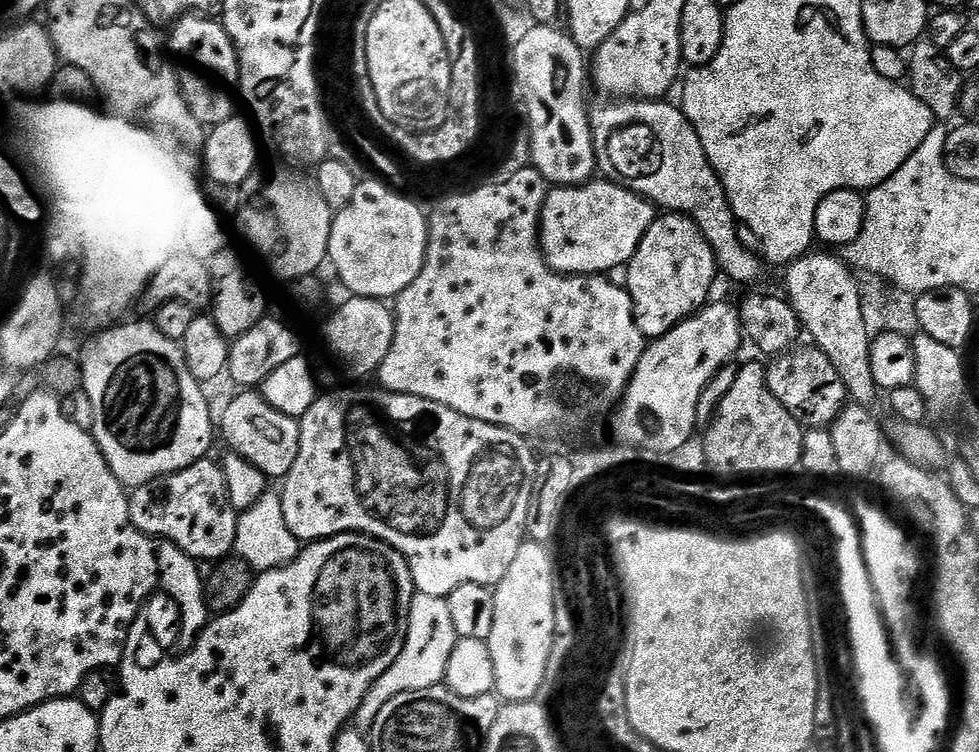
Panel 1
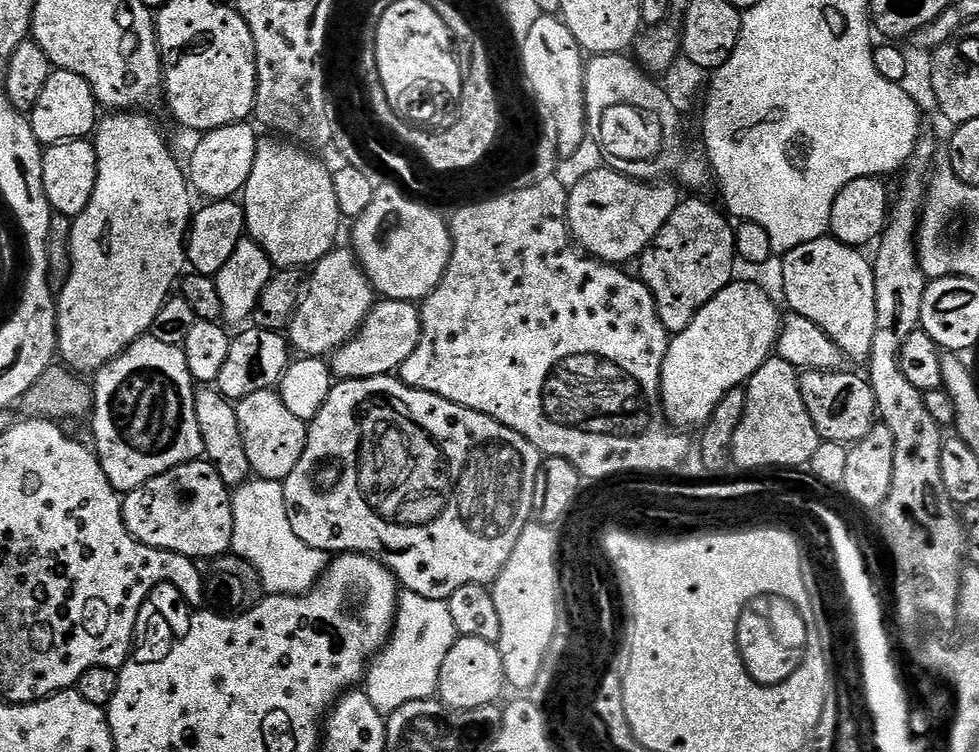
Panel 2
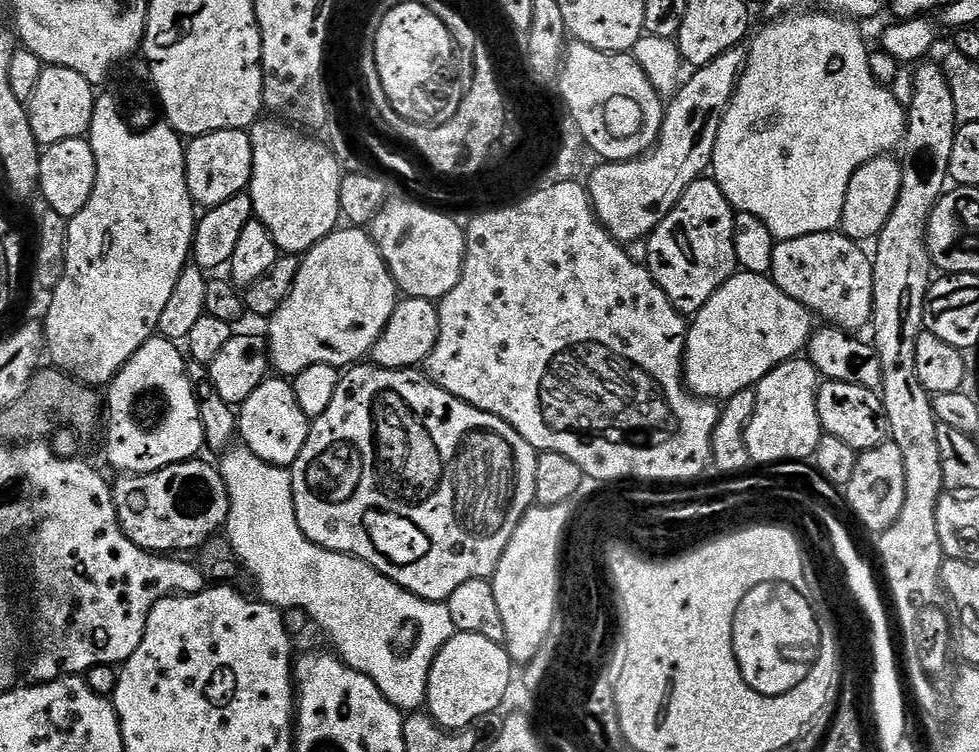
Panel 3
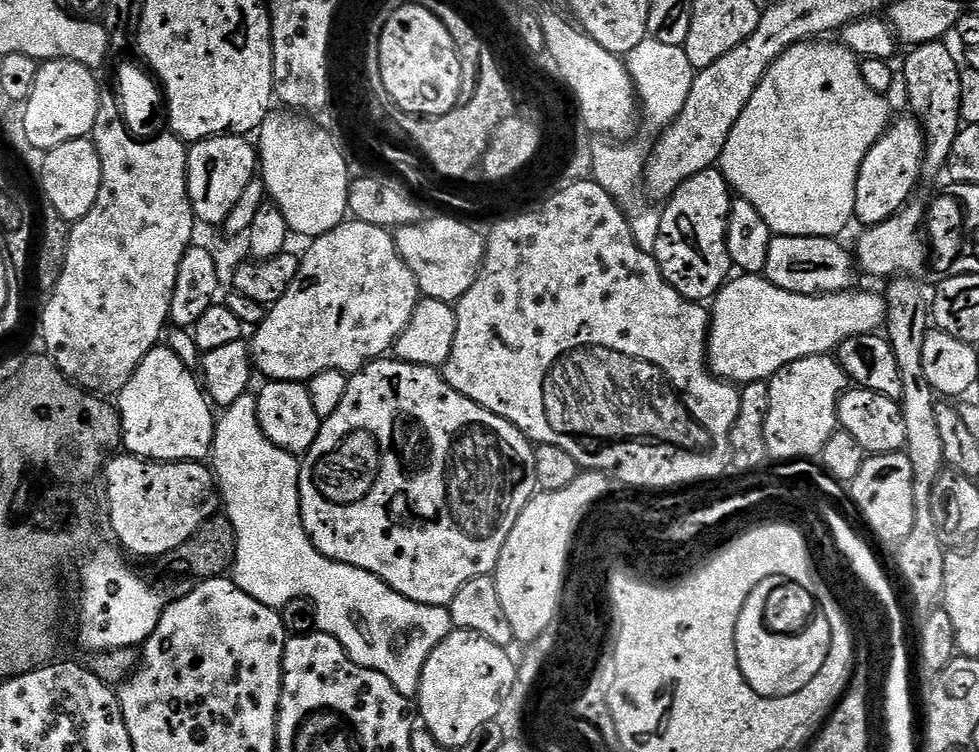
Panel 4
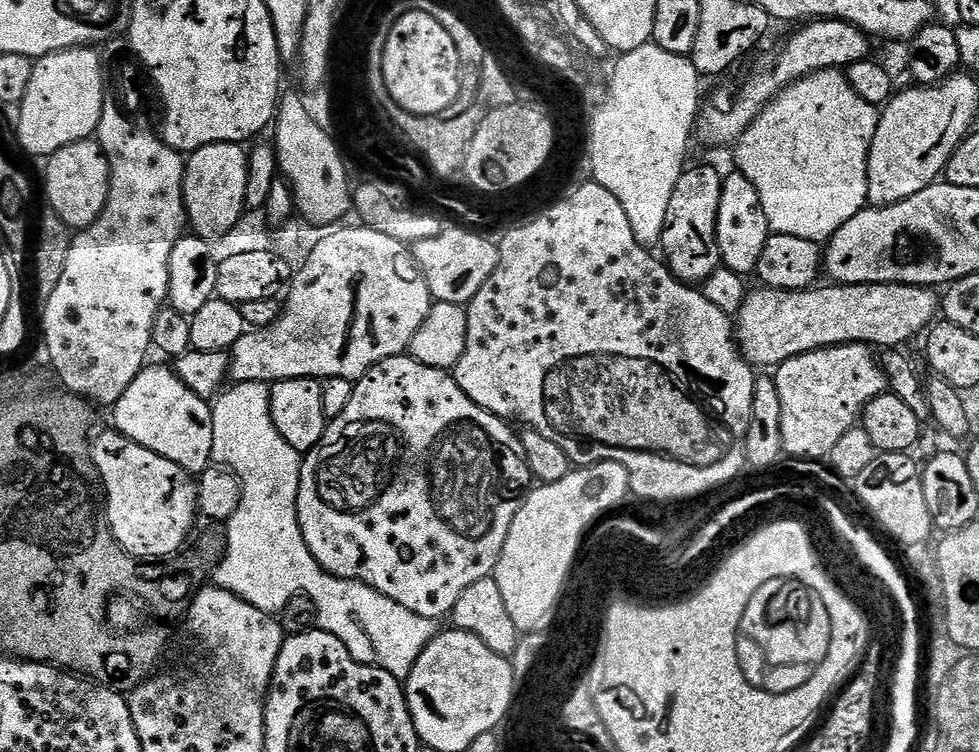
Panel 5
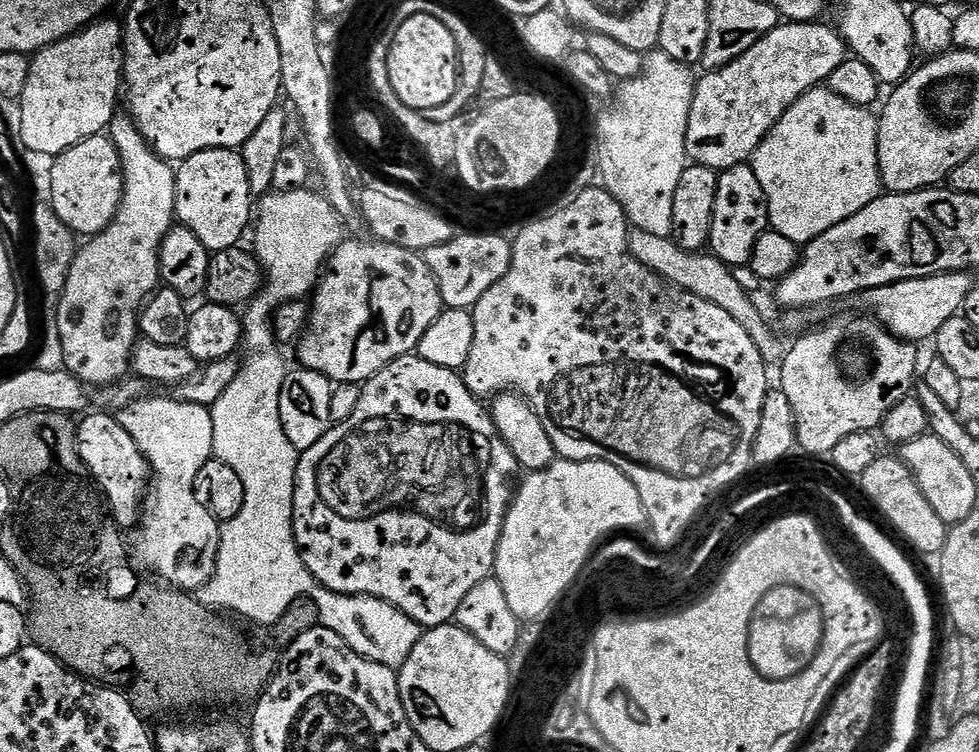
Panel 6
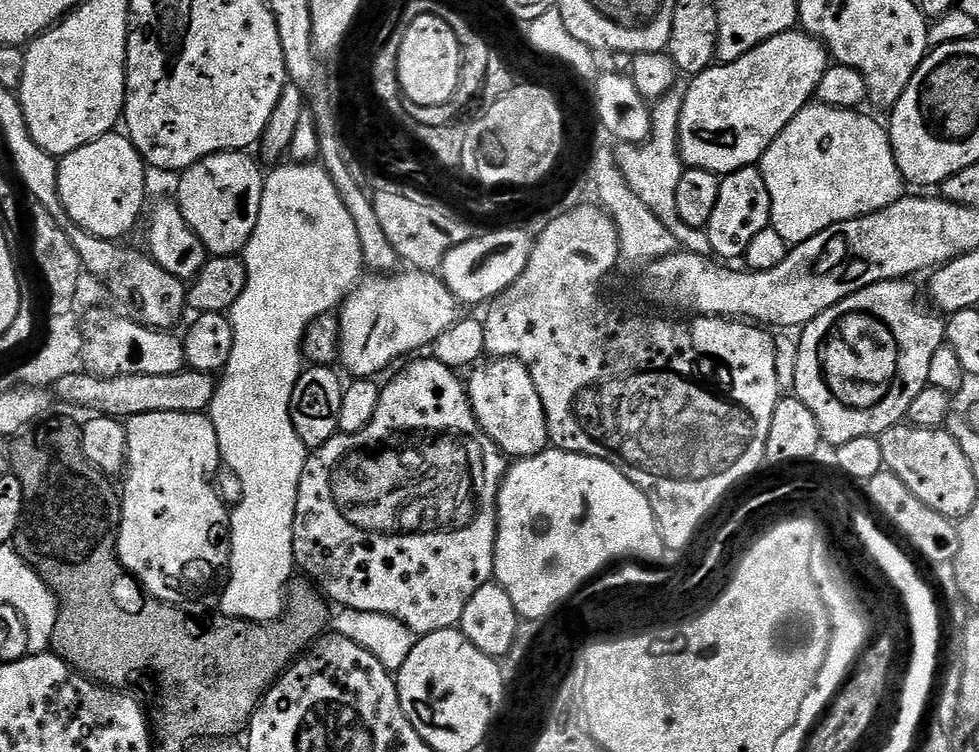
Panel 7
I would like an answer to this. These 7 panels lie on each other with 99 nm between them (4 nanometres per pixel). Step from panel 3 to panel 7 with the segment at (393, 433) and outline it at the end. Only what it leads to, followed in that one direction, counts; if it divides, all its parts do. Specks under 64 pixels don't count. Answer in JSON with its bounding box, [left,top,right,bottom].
[292,358,506,637]

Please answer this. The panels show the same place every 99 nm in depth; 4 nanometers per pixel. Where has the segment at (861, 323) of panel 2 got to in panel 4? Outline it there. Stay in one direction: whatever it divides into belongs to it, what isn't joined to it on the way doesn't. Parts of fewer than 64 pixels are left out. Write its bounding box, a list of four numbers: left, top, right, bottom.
[763,235,858,296]

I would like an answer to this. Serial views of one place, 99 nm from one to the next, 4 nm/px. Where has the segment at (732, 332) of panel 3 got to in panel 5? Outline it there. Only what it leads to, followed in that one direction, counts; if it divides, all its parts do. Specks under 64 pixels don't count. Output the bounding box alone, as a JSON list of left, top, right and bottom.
[734,283,938,370]

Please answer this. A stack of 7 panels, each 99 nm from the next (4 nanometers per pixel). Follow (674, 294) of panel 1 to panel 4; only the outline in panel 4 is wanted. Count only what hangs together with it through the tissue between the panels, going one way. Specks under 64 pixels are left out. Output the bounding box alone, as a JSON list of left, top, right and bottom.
[654,166,734,301]

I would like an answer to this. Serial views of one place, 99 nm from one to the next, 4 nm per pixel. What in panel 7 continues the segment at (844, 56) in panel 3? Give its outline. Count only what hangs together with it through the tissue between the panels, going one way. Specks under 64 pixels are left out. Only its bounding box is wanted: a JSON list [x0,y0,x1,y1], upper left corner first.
[758,102,906,246]

